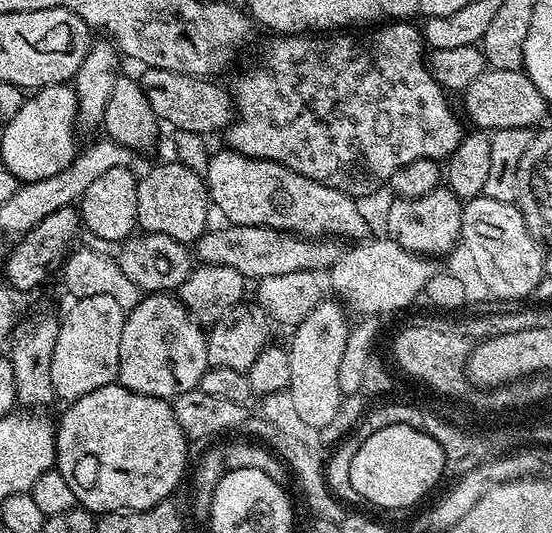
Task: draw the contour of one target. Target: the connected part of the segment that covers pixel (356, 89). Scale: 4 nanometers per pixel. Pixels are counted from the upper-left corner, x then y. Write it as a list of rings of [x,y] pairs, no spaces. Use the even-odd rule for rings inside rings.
[[[395,19],[390,23],[380,24],[378,27],[368,28],[366,31],[339,31],[334,35],[279,35],[274,38],[275,42],[268,47],[263,53],[263,65],[259,65],[256,69],[247,69],[239,78],[235,81],[235,86],[230,86],[229,92],[235,103],[236,118],[231,122],[229,128],[226,130],[225,136],[227,136],[226,144],[230,148],[234,149],[236,153],[245,155],[246,157],[256,157],[257,159],[265,159],[266,161],[276,161],[281,163],[285,167],[289,167],[293,171],[297,171],[301,175],[305,175],[309,179],[313,179],[317,183],[321,183],[325,187],[333,187],[337,191],[347,194],[348,197],[353,197],[356,199],[364,199],[370,193],[375,193],[379,189],[379,181],[383,183],[390,182],[393,171],[397,171],[401,167],[405,167],[405,163],[413,163],[417,159],[433,159],[437,162],[442,162],[444,159],[451,156],[453,151],[457,151],[457,147],[462,143],[465,136],[465,130],[463,130],[463,125],[459,122],[459,117],[457,114],[451,110],[451,105],[447,102],[448,94],[445,92],[442,85],[437,83],[437,79],[431,74],[428,62],[425,60],[425,53],[423,57],[423,49],[425,50],[425,42],[423,40],[422,32],[418,28],[415,29],[411,26],[412,22],[407,19]]]

